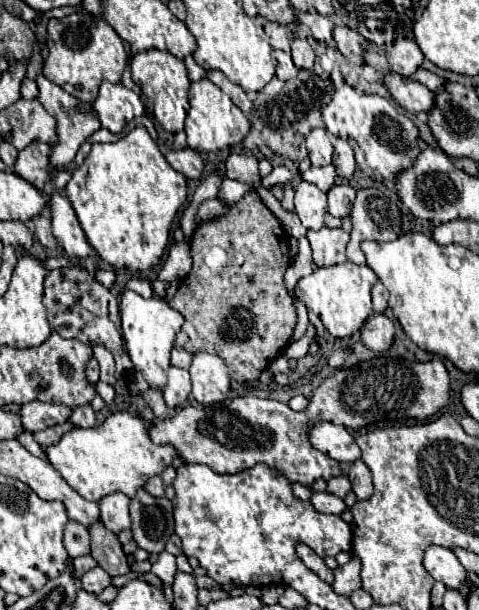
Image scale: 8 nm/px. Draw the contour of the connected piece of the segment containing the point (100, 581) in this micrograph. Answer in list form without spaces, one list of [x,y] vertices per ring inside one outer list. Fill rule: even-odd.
[[[100,566],[88,570],[88,572],[82,576],[82,588],[84,588],[86,592],[92,592],[92,594],[100,594],[110,582],[112,582],[112,578],[110,578]]]

